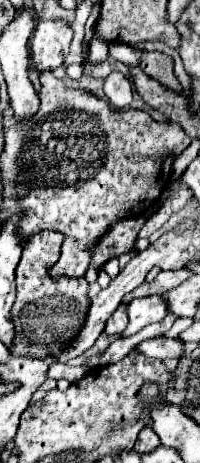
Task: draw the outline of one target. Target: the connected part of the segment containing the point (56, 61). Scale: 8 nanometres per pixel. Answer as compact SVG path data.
M40 20L30 38L30 66L42 74L60 68L68 56L72 28L66 20Z

